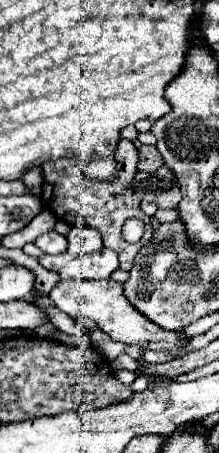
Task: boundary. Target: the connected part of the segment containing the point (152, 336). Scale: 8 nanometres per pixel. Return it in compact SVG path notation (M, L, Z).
M60 280L48 294L48 300L62 312L70 314L72 318L90 318L98 324L102 332L106 332L112 340L138 346L138 348L150 348L150 350L162 350L162 352L176 352L186 344L186 338L182 332L164 332L156 324L150 324L134 306L126 300L122 284L114 280Z

